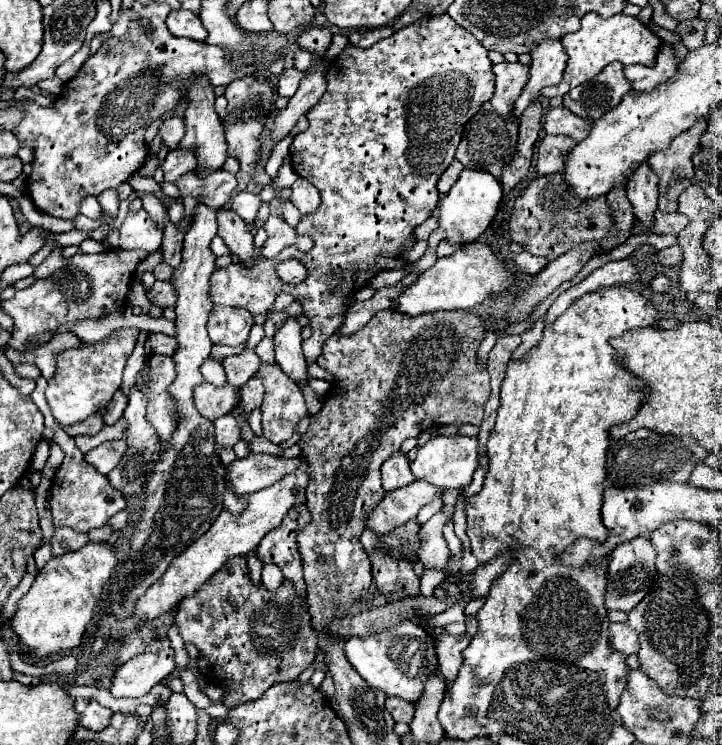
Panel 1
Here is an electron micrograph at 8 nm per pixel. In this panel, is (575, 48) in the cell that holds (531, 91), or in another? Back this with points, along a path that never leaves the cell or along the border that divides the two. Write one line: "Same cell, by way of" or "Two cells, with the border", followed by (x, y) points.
Two cells, with the border (540, 97), (540, 92), (545, 87), (553, 86), (561, 82), (568, 61), (568, 54), (566, 54), (566, 49), (564, 48), (561, 39)

